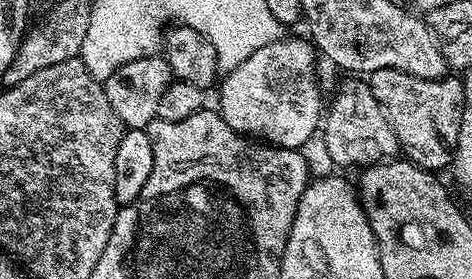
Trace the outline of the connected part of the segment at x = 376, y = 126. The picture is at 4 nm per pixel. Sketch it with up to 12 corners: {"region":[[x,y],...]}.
{"region":[[347,79],[321,125],[335,165],[377,165],[399,140],[370,84]]}

